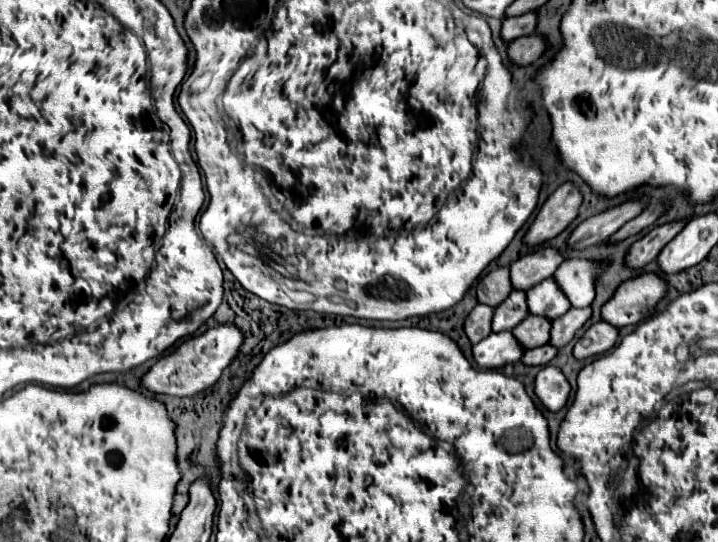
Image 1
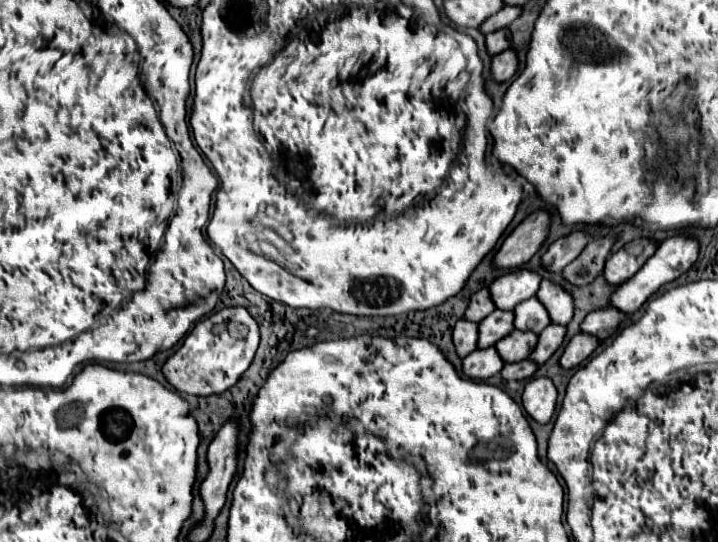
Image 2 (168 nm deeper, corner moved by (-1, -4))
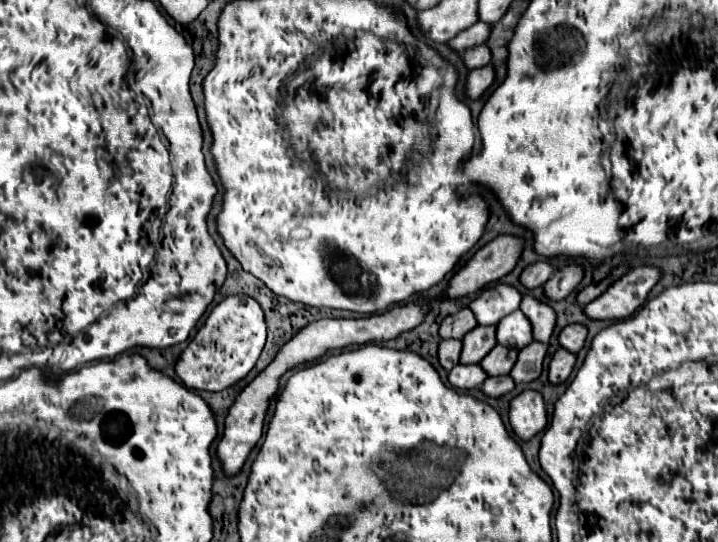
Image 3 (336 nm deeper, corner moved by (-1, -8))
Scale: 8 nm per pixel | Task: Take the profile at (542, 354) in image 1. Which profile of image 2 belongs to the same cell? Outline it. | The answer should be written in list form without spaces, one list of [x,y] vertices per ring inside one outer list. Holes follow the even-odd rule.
[[[529,360],[523,362],[515,362],[515,364],[505,364],[505,368],[501,370],[501,378],[503,380],[525,380],[531,378],[533,372],[537,370],[535,364],[529,364]]]

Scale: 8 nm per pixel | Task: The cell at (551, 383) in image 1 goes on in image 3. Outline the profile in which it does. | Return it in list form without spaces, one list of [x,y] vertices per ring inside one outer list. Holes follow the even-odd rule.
[[[523,390],[519,396],[511,400],[509,420],[515,434],[521,440],[531,440],[537,432],[545,430],[547,426],[547,410],[541,392],[537,390]]]

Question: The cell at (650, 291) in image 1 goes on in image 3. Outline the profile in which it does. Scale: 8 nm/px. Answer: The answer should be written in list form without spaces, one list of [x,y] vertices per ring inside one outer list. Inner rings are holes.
[[[569,324],[559,334],[561,346],[567,348],[569,352],[579,352],[585,344],[585,338],[587,338],[587,326],[583,324]]]

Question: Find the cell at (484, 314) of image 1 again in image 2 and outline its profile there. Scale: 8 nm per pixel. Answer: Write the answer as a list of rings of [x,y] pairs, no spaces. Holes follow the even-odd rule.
[[[459,320],[453,328],[453,344],[459,358],[465,358],[469,352],[477,350],[477,324]]]

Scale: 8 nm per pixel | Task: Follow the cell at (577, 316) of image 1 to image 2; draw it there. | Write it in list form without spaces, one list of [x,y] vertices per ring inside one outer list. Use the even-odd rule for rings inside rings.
[[[549,324],[539,336],[537,336],[537,346],[533,348],[533,352],[529,354],[527,360],[535,362],[537,366],[545,364],[551,354],[561,346],[565,338],[565,326],[557,326],[557,324]]]

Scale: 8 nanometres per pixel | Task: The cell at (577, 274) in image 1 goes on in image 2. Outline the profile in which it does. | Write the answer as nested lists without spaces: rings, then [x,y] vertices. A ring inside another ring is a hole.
[[[543,280],[535,298],[549,312],[551,324],[565,326],[573,318],[573,296],[569,292],[565,292],[561,286],[557,286],[549,280]]]

